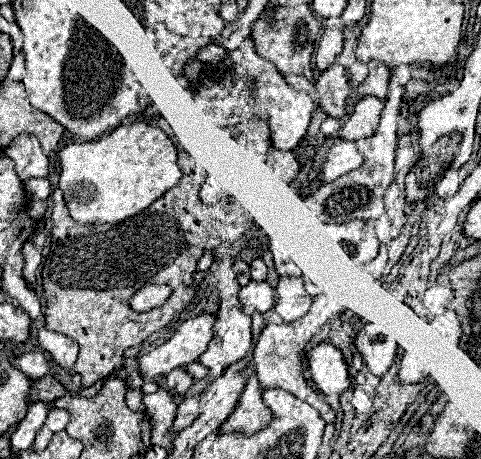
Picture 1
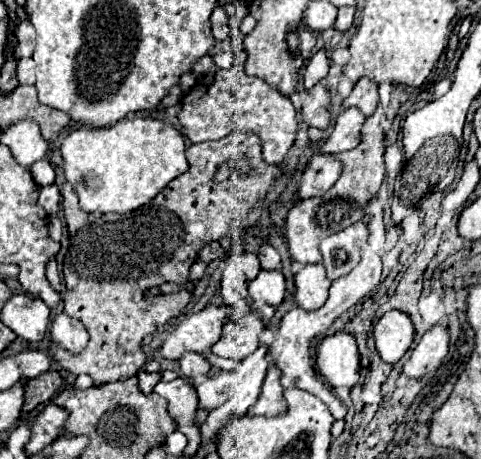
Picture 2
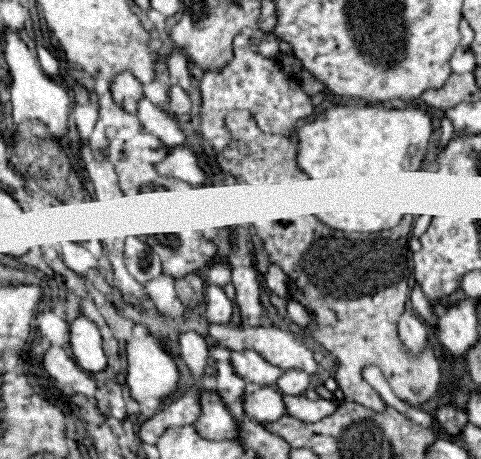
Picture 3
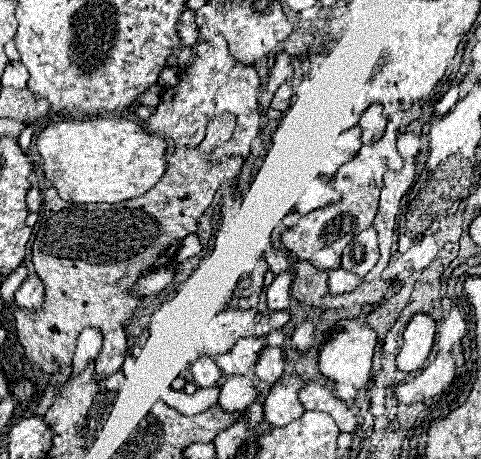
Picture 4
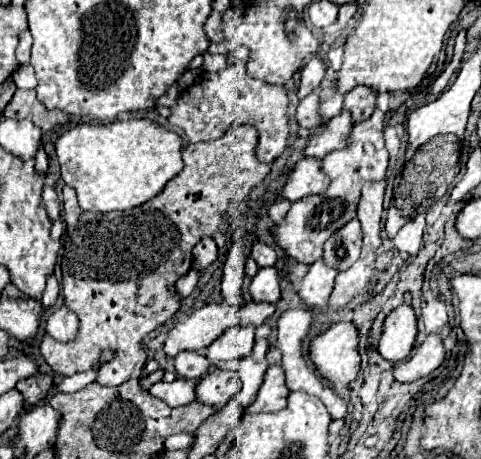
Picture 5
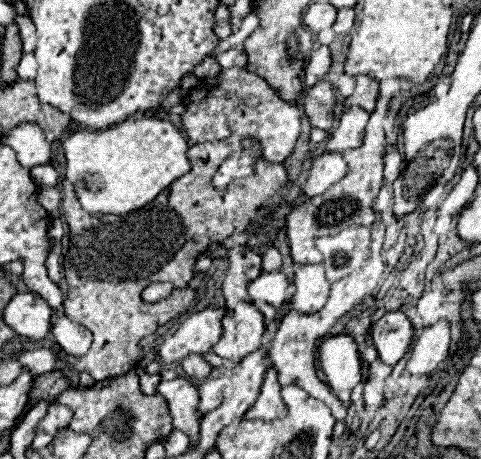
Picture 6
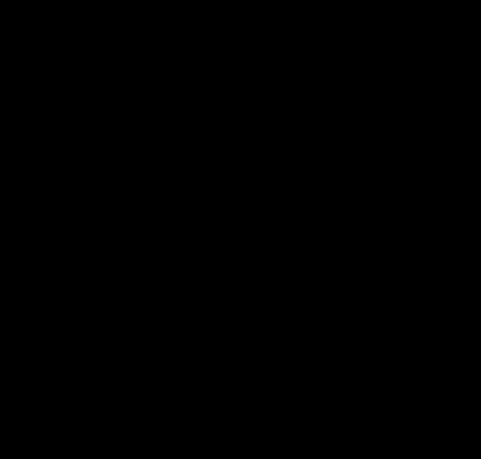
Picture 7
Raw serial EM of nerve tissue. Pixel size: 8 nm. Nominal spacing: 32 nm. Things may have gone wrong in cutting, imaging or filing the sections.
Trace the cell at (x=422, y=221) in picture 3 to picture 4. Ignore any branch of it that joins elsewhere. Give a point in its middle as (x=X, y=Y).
(x=33, y=199)

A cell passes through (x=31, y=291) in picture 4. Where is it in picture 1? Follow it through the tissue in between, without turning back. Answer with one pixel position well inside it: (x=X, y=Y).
(x=62, y=350)

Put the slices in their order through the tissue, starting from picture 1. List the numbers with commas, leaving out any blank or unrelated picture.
1, 6, 2, 5, 3, 4

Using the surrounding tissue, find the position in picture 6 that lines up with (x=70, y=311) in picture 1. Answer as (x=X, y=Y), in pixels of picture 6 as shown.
(x=90, y=302)

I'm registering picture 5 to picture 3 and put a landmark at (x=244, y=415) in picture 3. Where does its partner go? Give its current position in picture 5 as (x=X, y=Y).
(x=240, y=392)

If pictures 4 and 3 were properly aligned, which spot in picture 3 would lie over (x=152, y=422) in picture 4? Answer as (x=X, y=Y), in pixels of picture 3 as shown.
(x=346, y=433)

